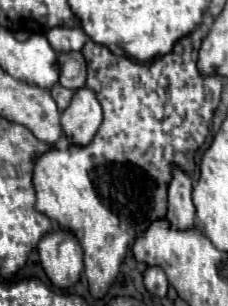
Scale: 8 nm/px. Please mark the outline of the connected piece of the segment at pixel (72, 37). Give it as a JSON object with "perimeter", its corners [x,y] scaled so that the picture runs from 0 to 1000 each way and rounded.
{"perimeter":[[[219,92],[202,131],[246,170],[342,170],[377,144],[386,118],[360,92]]]}

